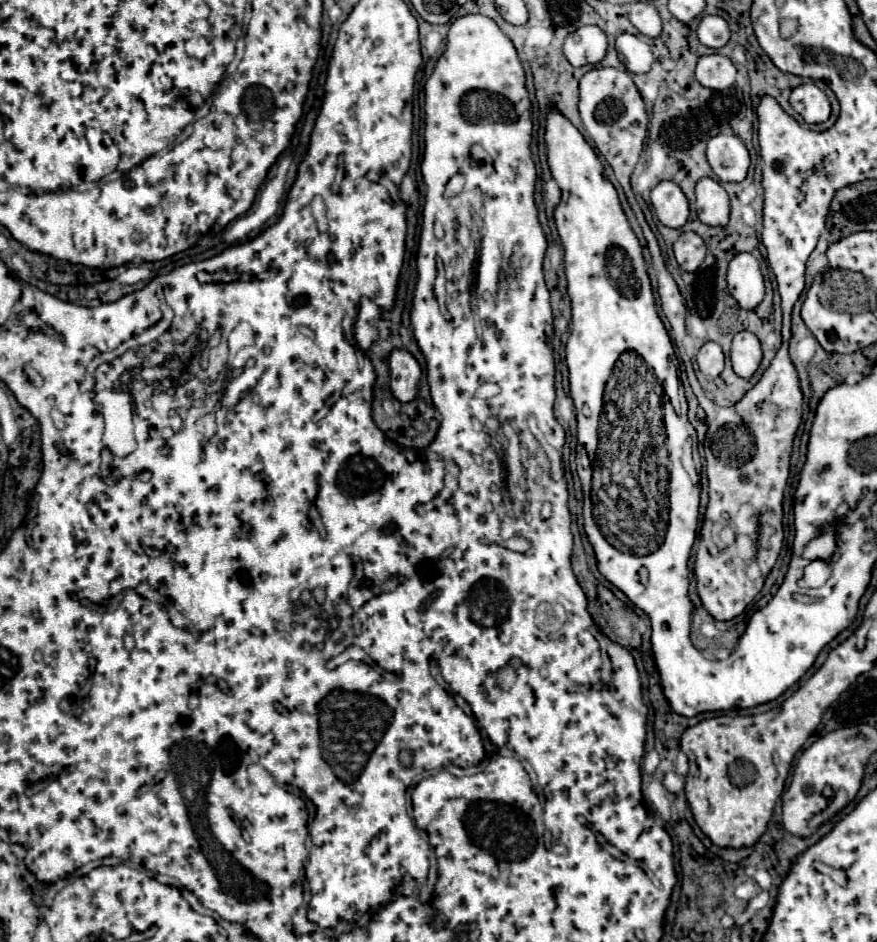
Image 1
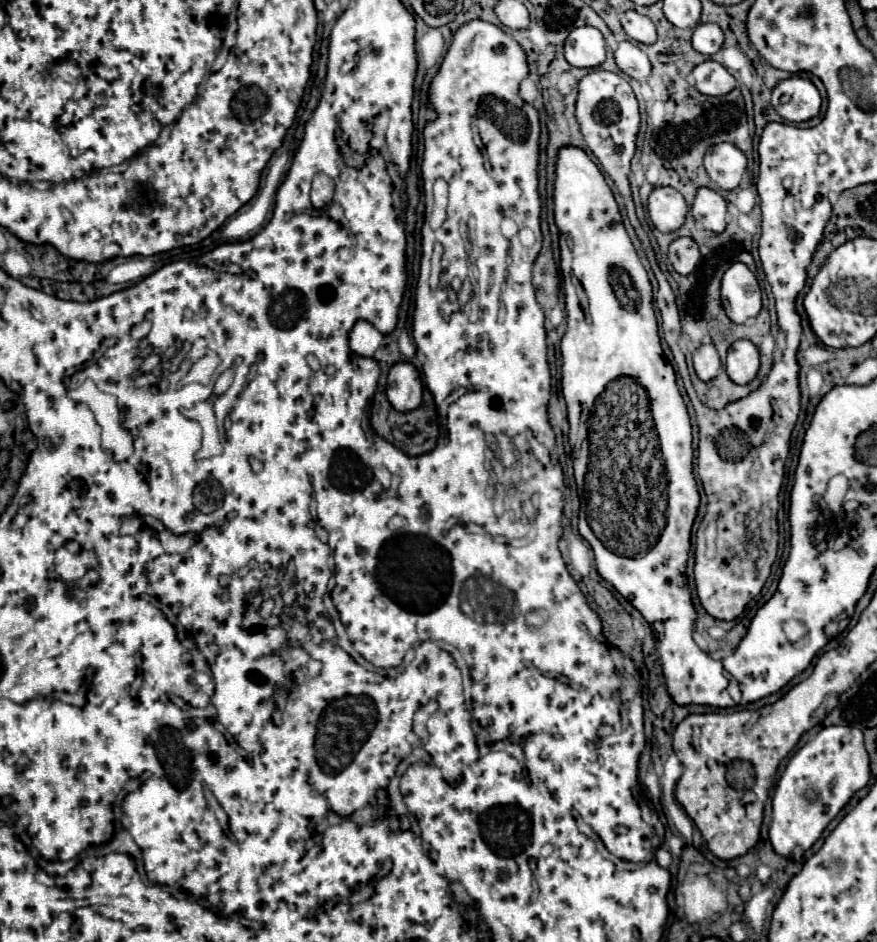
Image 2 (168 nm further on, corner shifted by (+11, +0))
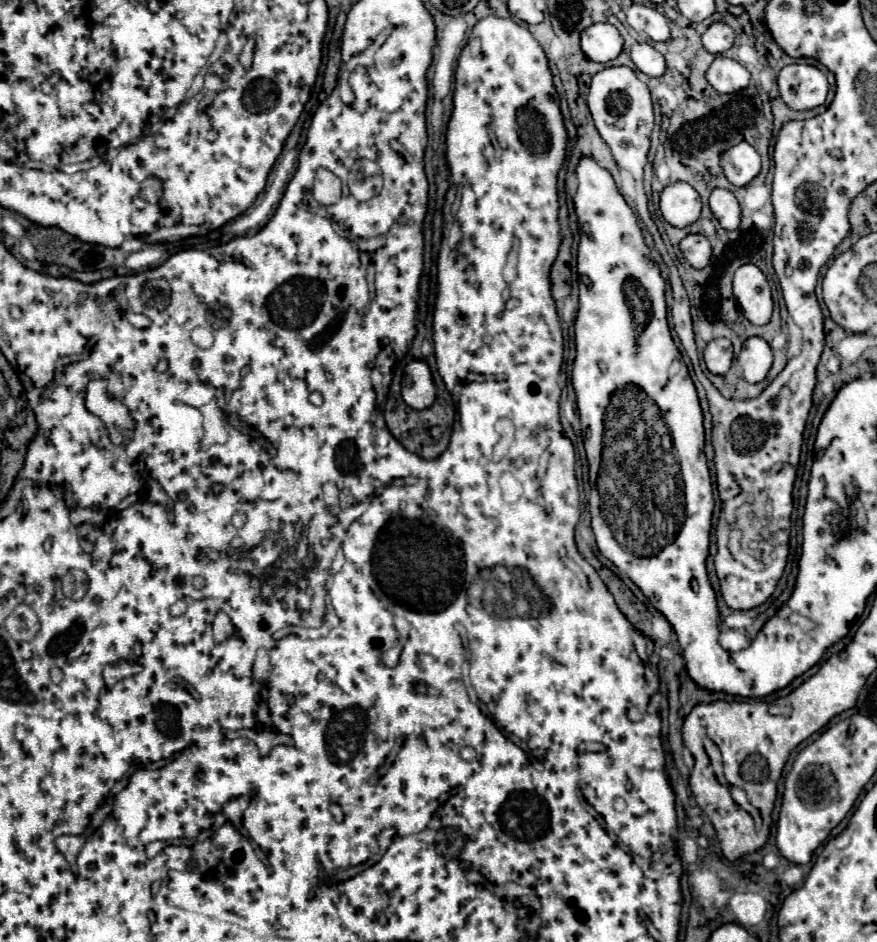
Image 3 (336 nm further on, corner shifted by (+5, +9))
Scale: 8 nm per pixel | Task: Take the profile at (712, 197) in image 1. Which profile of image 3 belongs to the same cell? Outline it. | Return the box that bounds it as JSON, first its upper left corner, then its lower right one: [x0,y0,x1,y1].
[710,188,740,230]

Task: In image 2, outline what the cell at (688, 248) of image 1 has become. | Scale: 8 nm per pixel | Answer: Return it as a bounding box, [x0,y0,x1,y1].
[668,237,700,275]

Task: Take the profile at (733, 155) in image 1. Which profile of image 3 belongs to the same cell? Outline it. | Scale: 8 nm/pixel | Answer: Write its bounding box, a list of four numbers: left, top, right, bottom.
[720,142,760,186]

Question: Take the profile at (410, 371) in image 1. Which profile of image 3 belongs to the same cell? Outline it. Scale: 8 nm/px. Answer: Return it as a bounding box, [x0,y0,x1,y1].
[402,360,436,410]

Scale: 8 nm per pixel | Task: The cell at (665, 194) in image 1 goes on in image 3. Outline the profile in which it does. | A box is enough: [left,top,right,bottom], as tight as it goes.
[660,182,702,228]

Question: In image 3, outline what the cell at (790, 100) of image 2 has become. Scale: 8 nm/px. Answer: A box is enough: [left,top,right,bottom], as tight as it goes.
[778,64,828,110]

